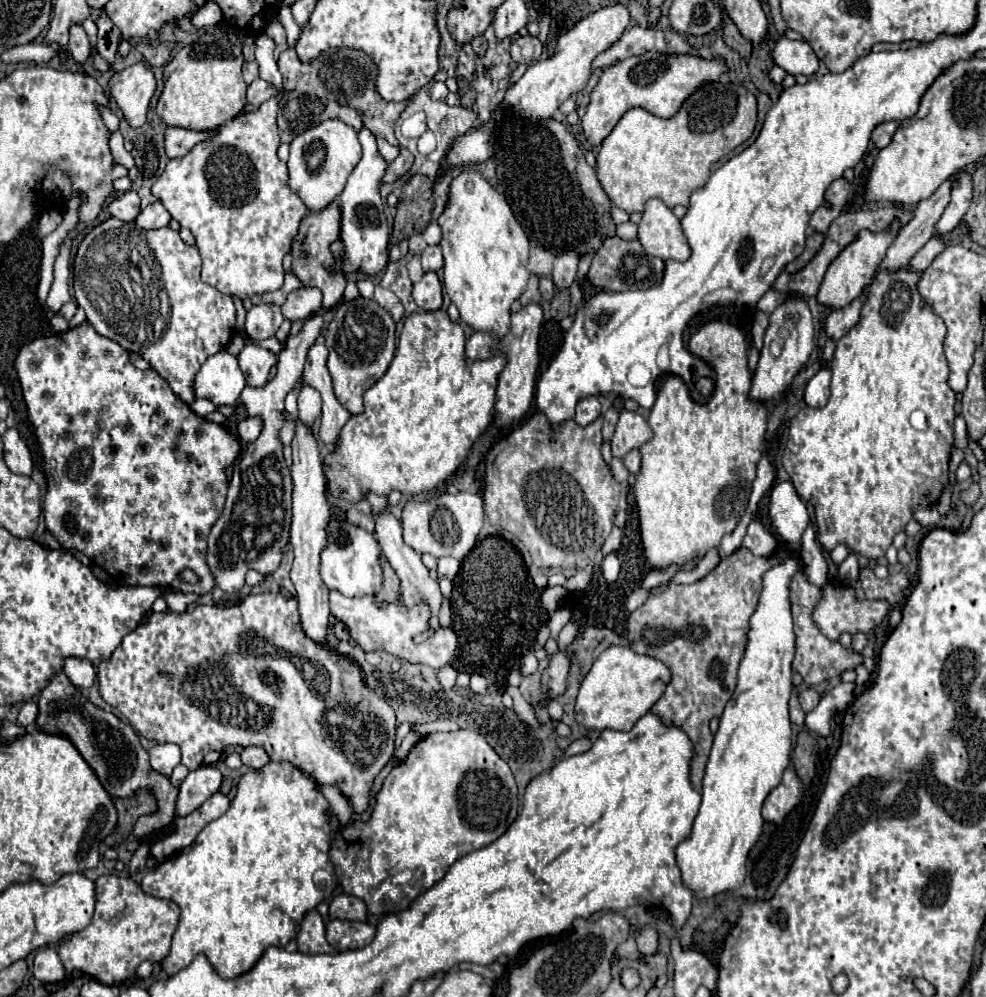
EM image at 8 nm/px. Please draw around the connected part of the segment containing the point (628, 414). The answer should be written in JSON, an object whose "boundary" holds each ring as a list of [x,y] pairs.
{"boundary":[[[622,411],[618,425],[616,425],[616,433],[612,439],[612,455],[618,459],[624,459],[632,449],[640,449],[644,443],[648,443],[652,439],[652,429],[646,423],[646,419],[642,415],[638,415],[636,411]]]}

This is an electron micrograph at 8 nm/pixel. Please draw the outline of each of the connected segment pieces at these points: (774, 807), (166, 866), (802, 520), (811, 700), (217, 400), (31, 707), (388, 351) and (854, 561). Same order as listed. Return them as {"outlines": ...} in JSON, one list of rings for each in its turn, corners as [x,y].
{"outlines":[[[[792,767],[784,771],[784,777],[776,789],[764,801],[762,817],[772,823],[782,823],[784,817],[798,805],[800,801],[800,779]]],[[[270,761],[264,769],[246,771],[236,785],[230,809],[222,817],[210,821],[190,847],[166,859],[144,877],[144,893],[170,899],[178,903],[182,911],[170,955],[162,961],[164,971],[176,975],[190,965],[198,953],[204,953],[218,975],[232,979],[246,973],[266,947],[286,947],[286,943],[296,937],[306,913],[324,901],[324,893],[314,885],[312,875],[318,869],[334,875],[334,865],[330,861],[334,839],[330,809],[332,807],[322,795],[320,785],[292,763]]],[[[776,483],[770,493],[768,515],[780,539],[792,549],[800,551],[800,537],[810,523],[808,509],[798,497],[792,483]]],[[[804,689],[804,691],[798,693],[798,699],[800,699],[800,705],[802,705],[804,713],[810,713],[820,703],[820,693],[814,691],[814,689]]],[[[222,349],[206,359],[192,387],[196,399],[208,399],[214,405],[236,405],[246,379],[238,367],[238,359]]],[[[26,701],[20,709],[18,725],[20,727],[32,727],[36,723],[36,717],[38,717],[38,705],[34,701]]],[[[356,297],[352,301],[342,301],[326,325],[328,337],[328,371],[334,383],[336,399],[352,413],[360,415],[364,411],[362,395],[370,389],[388,369],[386,363],[394,355],[394,319],[380,307],[374,299]]],[[[852,551],[848,553],[848,557],[840,563],[838,573],[840,573],[842,583],[844,583],[846,587],[852,587],[852,585],[856,583],[858,573],[860,573],[860,565],[858,565],[858,557],[856,557],[856,553],[852,553]]]]}

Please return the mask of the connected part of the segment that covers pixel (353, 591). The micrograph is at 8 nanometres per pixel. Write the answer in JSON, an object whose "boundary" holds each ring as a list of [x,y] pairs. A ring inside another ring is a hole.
{"boundary":[[[330,515],[328,545],[320,553],[320,577],[330,591],[340,591],[346,597],[376,595],[382,589],[384,581],[384,569],[380,559],[382,559],[382,549],[374,533],[362,529],[360,525],[350,523],[348,519]],[[340,535],[344,535],[344,543],[340,543]]]}

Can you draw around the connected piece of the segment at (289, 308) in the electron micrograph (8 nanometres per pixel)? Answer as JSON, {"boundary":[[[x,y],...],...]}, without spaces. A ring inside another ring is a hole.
{"boundary":[[[300,287],[292,291],[282,305],[282,315],[290,321],[306,321],[310,315],[322,309],[320,289],[316,287]]]}

